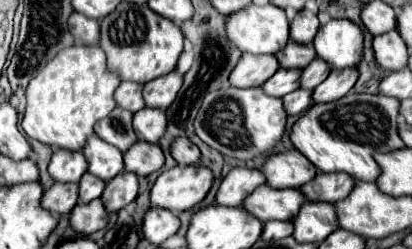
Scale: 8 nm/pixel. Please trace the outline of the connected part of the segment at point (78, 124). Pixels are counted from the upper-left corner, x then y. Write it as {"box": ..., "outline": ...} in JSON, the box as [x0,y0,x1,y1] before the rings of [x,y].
{"box":[23,45,119,151],"outline":[[[73,45],[55,55],[37,77],[27,85],[27,111],[23,131],[45,145],[59,149],[81,151],[93,133],[93,125],[115,109],[113,93],[119,87],[119,77],[109,75],[105,53],[97,45]]]}

